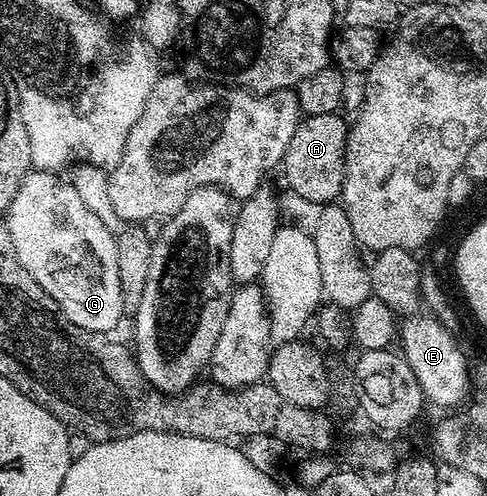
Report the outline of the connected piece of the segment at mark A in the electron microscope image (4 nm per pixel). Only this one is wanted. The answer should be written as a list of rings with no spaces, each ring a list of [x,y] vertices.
[[[340,113],[327,116],[305,116],[297,123],[295,136],[287,144],[283,163],[285,178],[289,186],[305,202],[318,204],[336,203],[345,187],[345,157],[349,139],[348,121],[341,119]]]

